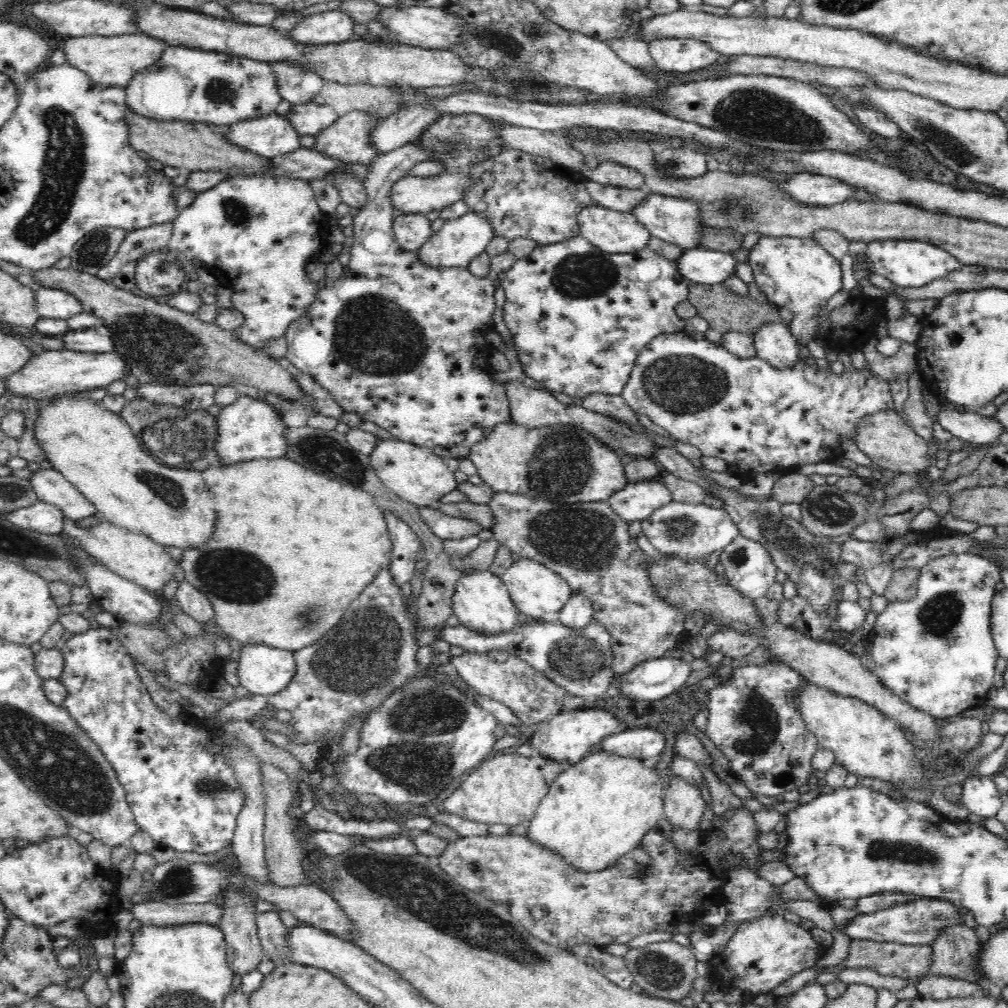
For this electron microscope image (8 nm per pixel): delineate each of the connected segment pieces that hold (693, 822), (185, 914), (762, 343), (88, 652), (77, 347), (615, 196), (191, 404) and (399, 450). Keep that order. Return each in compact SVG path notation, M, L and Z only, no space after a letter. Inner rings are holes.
M675 776L667 786L664 801L664 816L674 828L694 830L706 810L700 789L688 781Z
M165 902L136 903L130 912L142 925L172 926L186 923L217 925L223 909L212 902L166 904Z
M766 322L760 327L760 331L753 336L757 357L778 370L792 368L799 358L800 345L789 325Z
M95 625L92 629L88 629L80 634L73 634L72 637L64 642L60 642L60 649L64 655L64 670L59 680L66 687L66 700L62 707L70 713L70 718L74 719L78 727L82 728L88 737L98 745L100 751L106 756L106 759L111 762L118 780L124 785L126 791L126 800L134 814L136 825L140 827L146 834L150 834L159 846L166 846L178 852L197 852L198 854L214 854L218 850L222 850L228 844L231 844L235 830L238 826L238 814L244 808L245 798L241 794L241 788L237 778L234 776L234 771L229 763L226 762L224 751L216 746L216 737L212 736L211 727L207 725L206 719L193 717L190 713L183 710L179 713L176 720L172 720L167 716L150 697L147 687L141 682L134 667L136 659L128 654L128 651L122 643L117 639L114 630Z
M104 330L69 331L58 338L64 342L65 350L74 352L108 353L115 349L113 339Z
M593 180L586 182L586 189L594 203L616 211L632 212L642 199L651 192L647 188L630 190L616 186L603 185Z
M143 384L137 387L138 397L144 397L144 399L150 399L158 405L174 405L186 410L194 409L207 409L213 404L216 404L214 396L218 387L213 384L195 384L192 386L180 386L176 384Z
M380 439L369 454L369 461L386 488L417 507L433 506L440 498L458 488L454 474L444 459L429 448L396 439Z

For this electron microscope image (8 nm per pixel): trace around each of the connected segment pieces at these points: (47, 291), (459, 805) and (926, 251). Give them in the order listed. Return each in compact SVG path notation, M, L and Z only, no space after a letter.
M35 287L36 310L41 317L64 319L80 314L80 300L66 290L50 287Z
M496 753L467 773L460 786L444 800L445 813L486 825L503 824L513 827L527 824L549 791L554 779L566 768L566 764L554 762L540 754L525 758L516 754Z
M887 239L868 243L866 255L872 261L873 271L886 277L896 287L922 287L940 278L945 278L950 272L961 268L961 263L950 253L932 243L916 239Z

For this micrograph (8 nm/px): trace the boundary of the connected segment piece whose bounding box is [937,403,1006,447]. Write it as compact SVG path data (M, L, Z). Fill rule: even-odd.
M939 403L939 417L937 418L944 430L948 430L954 437L971 446L990 444L994 446L998 438L1006 432L1002 424L995 422L993 416L983 416L972 412L958 412L952 406Z

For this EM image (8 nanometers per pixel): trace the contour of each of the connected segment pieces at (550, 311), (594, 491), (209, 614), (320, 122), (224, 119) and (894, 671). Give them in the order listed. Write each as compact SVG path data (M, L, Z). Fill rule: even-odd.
M576 236L563 242L555 244L539 245L529 256L524 259L518 259L517 262L507 272L500 273L499 287L505 292L506 302L503 307L503 319L510 330L512 343L516 348L516 353L523 372L526 376L534 378L545 390L550 392L562 392L570 397L583 399L587 394L602 393L607 395L620 395L626 386L630 373L635 365L638 354L660 334L671 334L676 332L687 331L685 319L680 318L675 308L682 301L686 301L689 295L689 288L692 283L682 278L678 273L678 267L674 261L663 258L658 253L654 253L648 248L630 252L626 254L608 254L593 246L582 236Z
M514 422L498 424L488 438L471 448L468 457L476 466L477 475L496 493L518 493L574 504L608 500L628 484L619 454L588 431L572 425L529 428Z
M185 579L180 582L176 590L176 598L187 618L192 618L206 626L213 623L214 609L210 599L193 584L186 582Z
M313 102L293 105L285 116L286 120L292 123L292 128L296 129L300 136L306 136L306 134L316 136L324 128L334 124L339 117L330 106L318 105Z
M168 45L152 66L134 73L123 89L127 106L146 118L218 126L272 114L282 102L269 62L182 45Z
M972 553L941 556L923 566L914 598L889 603L877 616L869 635L873 674L903 702L934 719L945 720L967 709L985 707L987 695L994 687L999 656L991 631L991 602L1000 580L1001 570L996 563Z

